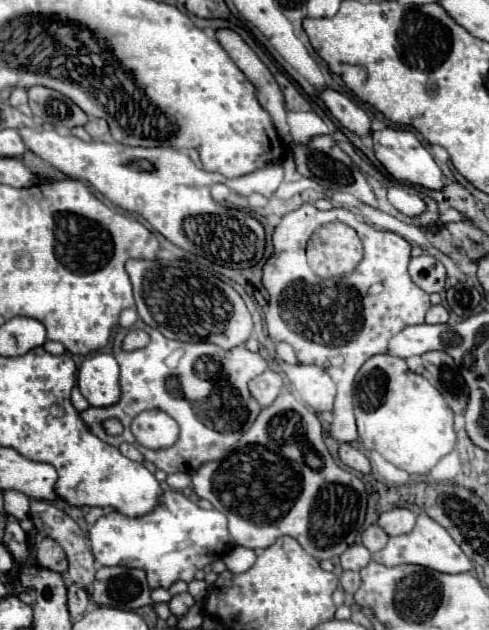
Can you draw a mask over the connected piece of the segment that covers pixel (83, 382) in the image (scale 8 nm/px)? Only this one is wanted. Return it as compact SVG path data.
M94 353L86 357L78 369L80 393L88 399L90 407L110 407L120 401L120 369L112 353Z

